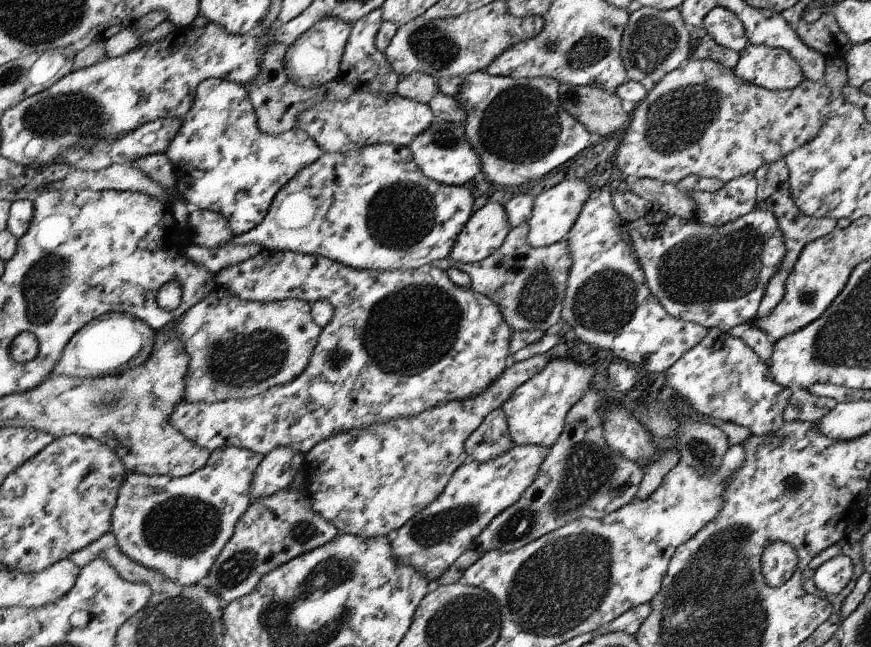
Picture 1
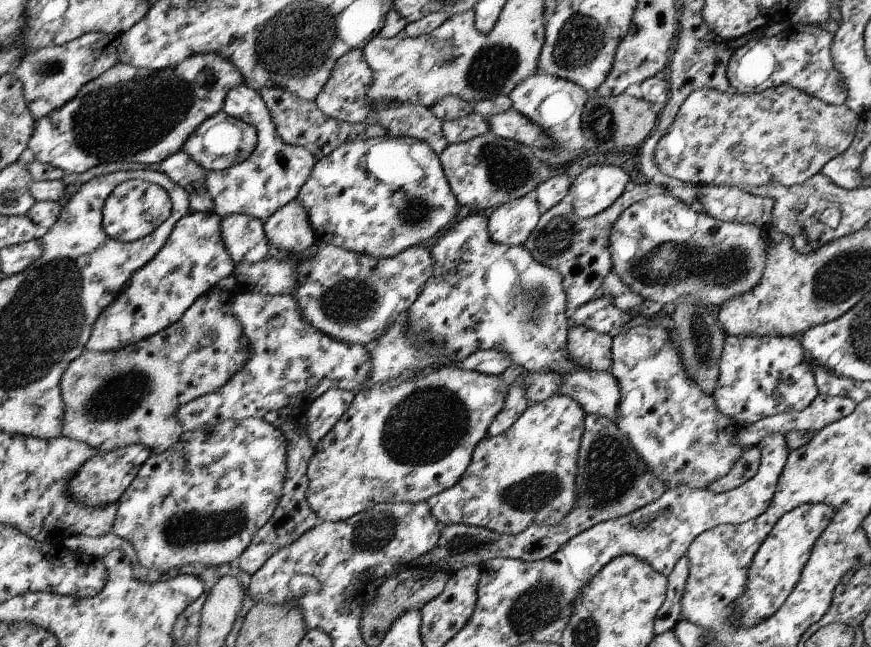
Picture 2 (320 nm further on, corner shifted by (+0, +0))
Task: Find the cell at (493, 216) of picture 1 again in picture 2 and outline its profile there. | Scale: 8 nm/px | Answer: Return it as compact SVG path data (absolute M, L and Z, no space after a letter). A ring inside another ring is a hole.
M536 192L501 204L488 218L491 240L508 246L523 245L541 216Z

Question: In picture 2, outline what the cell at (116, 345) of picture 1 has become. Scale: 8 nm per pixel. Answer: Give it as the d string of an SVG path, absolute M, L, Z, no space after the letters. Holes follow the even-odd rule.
M214 210L190 211L188 215L178 220L165 246L152 260L133 272L117 299L100 314L98 328L93 328L94 340L90 340L90 351L106 352L129 347L177 323L198 298L218 285L222 279L232 275L235 268L236 262L230 256L226 244L223 243L221 216Z

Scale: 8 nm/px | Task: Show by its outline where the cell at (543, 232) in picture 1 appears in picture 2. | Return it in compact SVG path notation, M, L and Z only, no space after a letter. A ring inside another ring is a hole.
M597 164L585 169L569 188L575 213L585 219L606 210L632 185L631 178L626 170L614 165Z

